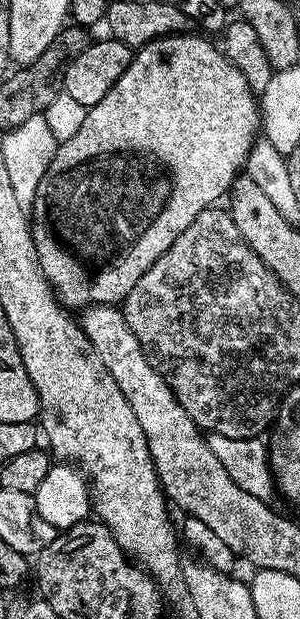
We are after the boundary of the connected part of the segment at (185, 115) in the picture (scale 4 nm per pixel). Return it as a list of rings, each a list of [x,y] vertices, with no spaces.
[[[192,31],[173,33],[170,37],[157,37],[151,43],[142,45],[136,50],[123,75],[99,99],[99,103],[88,106],[88,113],[83,125],[71,139],[60,142],[57,154],[47,167],[39,183],[31,210],[31,224],[35,251],[39,251],[39,267],[43,267],[43,275],[53,287],[53,294],[66,310],[84,311],[94,305],[117,305],[124,302],[125,296],[139,283],[139,279],[154,265],[154,263],[169,250],[171,243],[195,223],[195,219],[204,209],[216,206],[221,196],[228,194],[233,187],[233,181],[245,169],[245,161],[261,126],[261,111],[258,94],[243,79],[243,75],[225,58],[224,52],[216,44],[213,45],[208,36],[196,37]]]

